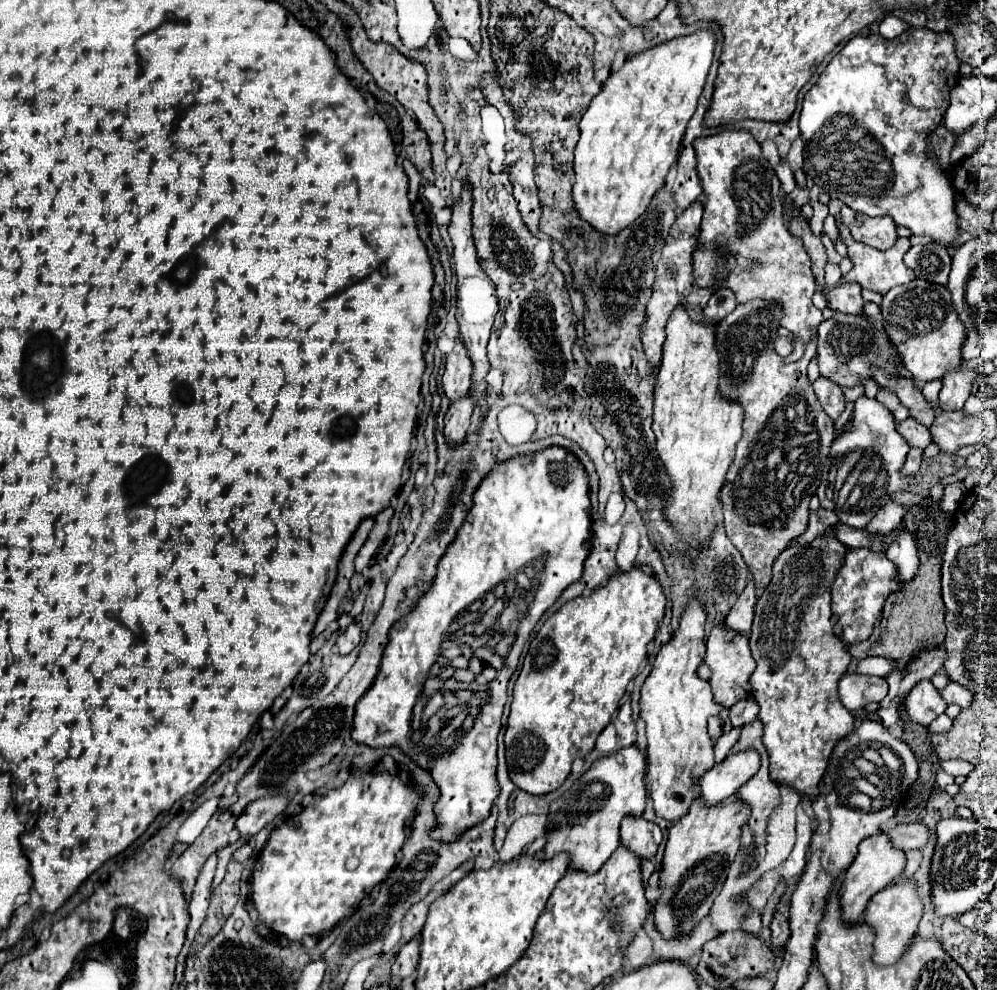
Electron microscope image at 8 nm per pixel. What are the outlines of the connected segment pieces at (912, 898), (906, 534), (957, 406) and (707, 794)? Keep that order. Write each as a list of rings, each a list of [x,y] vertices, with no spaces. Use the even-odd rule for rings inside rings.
[[[900,880],[894,886],[888,886],[874,894],[864,910],[864,922],[874,930],[874,954],[872,960],[882,966],[890,966],[902,958],[906,948],[910,946],[910,940],[916,934],[918,922],[922,918],[922,902],[918,902],[916,886],[910,880]]]
[[[906,526],[896,528],[896,538],[888,546],[886,556],[898,566],[902,582],[910,582],[914,578],[914,574],[918,572],[920,560],[918,560],[918,554],[916,554],[914,536],[910,534],[910,530]]]
[[[956,368],[944,376],[944,386],[938,394],[938,408],[944,412],[962,410],[964,402],[972,392],[972,382],[976,378],[976,370],[962,370]]]
[[[744,750],[728,756],[722,764],[710,768],[700,776],[698,798],[704,806],[716,806],[724,798],[732,796],[746,780],[750,780],[760,768],[760,756],[754,750]]]

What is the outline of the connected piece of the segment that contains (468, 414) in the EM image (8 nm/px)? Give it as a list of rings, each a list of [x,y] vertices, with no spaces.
[[[470,396],[460,398],[446,412],[444,438],[446,438],[450,448],[456,448],[466,440],[466,434],[468,434],[468,430],[472,426],[472,412],[474,412],[474,406],[472,406],[472,398]]]

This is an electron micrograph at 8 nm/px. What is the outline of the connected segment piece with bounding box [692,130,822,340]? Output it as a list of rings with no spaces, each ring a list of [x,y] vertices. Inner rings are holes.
[[[726,130],[718,136],[698,138],[694,142],[694,150],[698,156],[696,172],[702,182],[704,200],[704,216],[702,230],[698,236],[698,246],[694,248],[694,278],[700,288],[730,288],[736,296],[738,304],[746,304],[750,300],[768,300],[778,302],[784,308],[784,316],[780,318],[782,326],[794,332],[802,340],[816,338],[816,330],[822,322],[822,312],[812,304],[812,294],[816,292],[816,282],[810,270],[810,258],[804,250],[802,238],[792,236],[782,218],[782,198],[780,198],[780,180],[776,172],[770,168],[768,160],[762,158],[762,148],[750,134]],[[726,258],[736,258],[736,268],[732,272],[726,270]]]

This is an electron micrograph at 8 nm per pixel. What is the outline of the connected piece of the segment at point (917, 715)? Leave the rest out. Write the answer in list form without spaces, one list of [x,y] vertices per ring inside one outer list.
[[[920,680],[906,696],[906,712],[912,722],[928,726],[934,718],[944,714],[948,704],[930,680]]]

